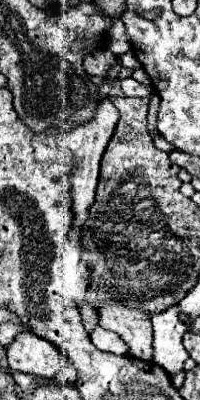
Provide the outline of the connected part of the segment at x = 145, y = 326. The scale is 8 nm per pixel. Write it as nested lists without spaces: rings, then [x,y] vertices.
[[[112,298],[100,310],[100,326],[116,332],[138,360],[152,360],[152,324],[144,312],[124,306],[122,300]]]

